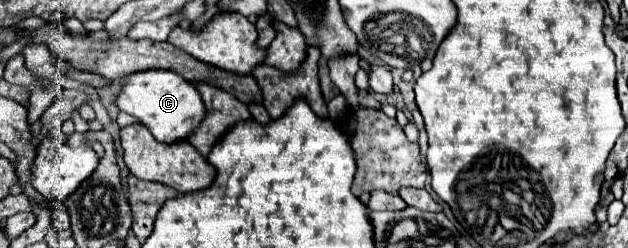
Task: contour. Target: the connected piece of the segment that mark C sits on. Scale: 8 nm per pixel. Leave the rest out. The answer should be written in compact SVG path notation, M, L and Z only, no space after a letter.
M150 69L150 73L136 73L128 77L122 93L116 99L120 111L134 115L142 125L150 129L150 133L160 143L176 143L186 141L206 117L206 107L198 89L180 79L178 73L164 73L164 69Z

